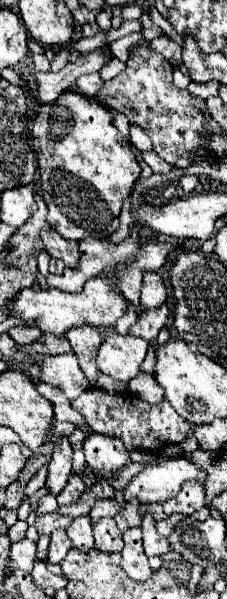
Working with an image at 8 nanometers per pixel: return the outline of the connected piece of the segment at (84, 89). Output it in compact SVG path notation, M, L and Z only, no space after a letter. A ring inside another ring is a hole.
M89 73L89 75L83 75L83 77L79 77L77 79L77 85L75 85L75 93L81 93L81 95L85 95L85 97L95 97L95 93L97 93L97 89L101 87L101 77L99 77L99 73Z

